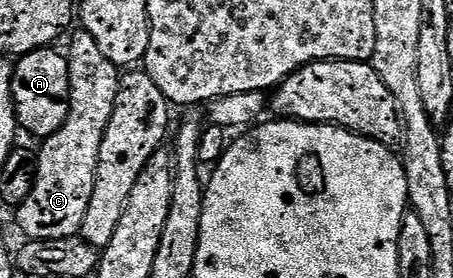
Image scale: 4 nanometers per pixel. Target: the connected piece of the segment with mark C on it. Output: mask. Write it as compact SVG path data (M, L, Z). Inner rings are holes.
M81 29L75 30L74 40L70 43L70 51L68 50L68 69L70 70L70 115L62 128L55 135L50 136L41 144L42 151L37 152L38 157L38 176L36 177L36 185L32 189L30 196L16 209L18 215L18 227L26 234L27 240L31 239L73 239L82 230L82 222L88 213L88 205L92 201L92 193L96 185L96 173L98 172L98 162L100 161L100 145L104 141L104 135L108 129L108 125L112 121L112 111L116 105L116 97L120 90L120 69L112 61L108 61L108 57L104 57L103 50L100 45L92 38L87 31Z

